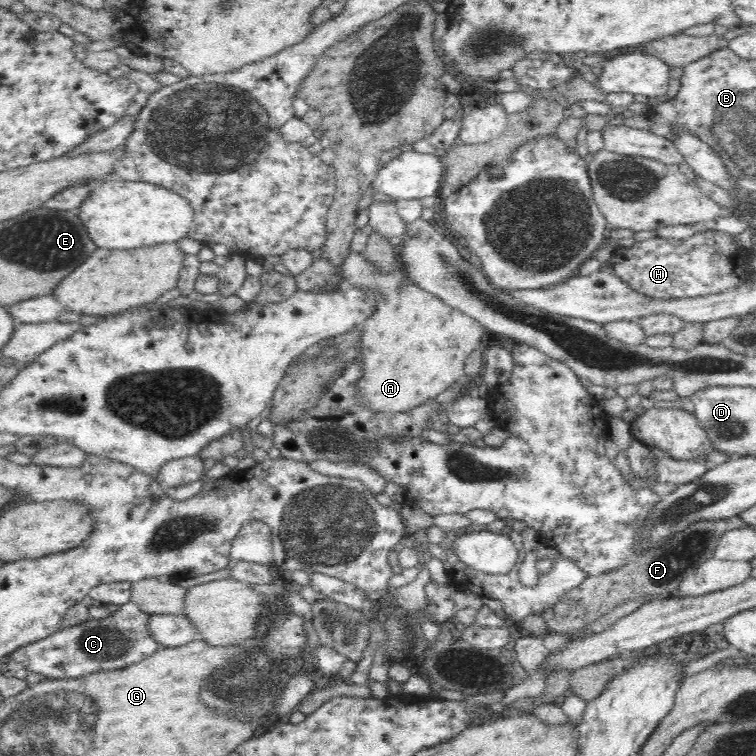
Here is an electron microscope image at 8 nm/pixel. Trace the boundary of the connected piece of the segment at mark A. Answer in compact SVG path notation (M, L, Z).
M351 252L350 256L338 268L344 282L360 290L367 288L381 296L375 304L375 311L361 325L362 357L361 366L364 377L356 382L357 398L367 408L380 412L408 412L420 404L424 405L434 400L465 374L466 360L469 354L488 335L486 329L471 316L461 310L446 304L435 294L420 288L400 267L389 273L374 267L361 253Z

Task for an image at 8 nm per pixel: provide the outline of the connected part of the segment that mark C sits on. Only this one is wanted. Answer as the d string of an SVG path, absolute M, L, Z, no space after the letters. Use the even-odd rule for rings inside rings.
M132 601L121 604L120 609L114 611L104 619L93 619L90 617L78 625L63 628L43 640L22 646L16 649L11 657L18 663L24 665L28 671L53 679L80 679L82 676L90 675L98 671L109 671L124 668L129 664L136 664L146 657L152 656L161 648L152 636L150 636L147 624L149 614L144 612Z

